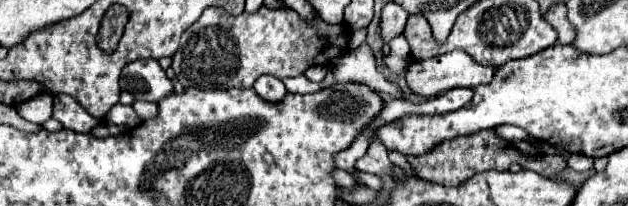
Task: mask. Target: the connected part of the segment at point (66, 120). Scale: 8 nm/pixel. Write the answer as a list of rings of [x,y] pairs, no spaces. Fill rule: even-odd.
[[[65,94],[55,96],[53,118],[59,120],[65,128],[75,132],[91,132],[91,128],[99,124],[97,118],[87,114],[71,96],[65,96]]]

